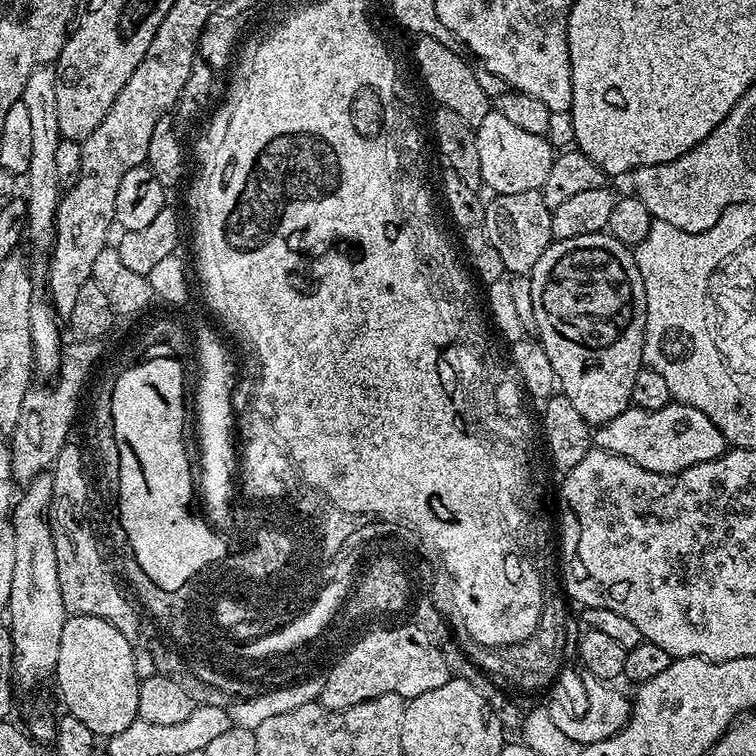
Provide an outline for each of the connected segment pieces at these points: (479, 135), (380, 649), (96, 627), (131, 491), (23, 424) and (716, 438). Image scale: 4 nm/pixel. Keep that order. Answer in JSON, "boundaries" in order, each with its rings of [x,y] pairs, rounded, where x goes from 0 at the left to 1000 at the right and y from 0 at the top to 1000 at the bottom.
{"boundaries":[[[[647,146],[643,156],[628,165],[630,187],[632,188],[632,214],[638,214],[639,247],[652,249],[655,258],[687,257],[690,251],[718,250],[722,230],[728,230],[728,220],[733,210],[733,200],[721,181],[700,177],[680,167],[680,161],[665,151]]],[[[550,832],[524,836],[504,836],[487,841],[480,851],[467,857],[450,876],[450,882],[437,886],[431,907],[423,914],[422,931],[437,939],[458,939],[505,918],[526,918],[536,923],[554,915],[574,913],[595,897],[590,870],[582,869],[566,847]]],[[[91,813],[82,828],[82,849],[77,853],[77,876],[71,905],[79,909],[89,946],[119,960],[123,974],[142,976],[161,971],[172,955],[183,951],[185,896],[177,886],[177,865],[172,849],[135,817]]],[[[233,471],[187,475],[156,497],[148,521],[151,574],[159,612],[156,687],[167,701],[167,712],[172,712],[183,749],[198,759],[198,770],[218,775],[241,771],[243,762],[254,762],[265,746],[274,745],[294,729],[294,722],[275,705],[275,698],[243,679],[246,616],[243,597],[235,591],[235,542],[241,538],[238,524],[243,519],[243,487],[238,481],[242,480]]],[[[97,448],[95,456],[86,459],[79,478],[79,489],[71,499],[69,515],[38,512],[34,526],[29,526],[29,542],[24,548],[24,558],[13,569],[16,598],[16,635],[22,642],[34,643],[57,622],[67,620],[77,601],[91,586],[95,560],[101,556],[101,544],[106,540],[106,522],[112,522],[111,507],[123,496],[122,481],[131,483],[132,450]]],[[[893,532],[864,545],[832,537],[827,545],[817,548],[817,553],[810,553],[787,567],[786,587],[807,601],[817,601],[849,616],[849,622],[865,622],[882,630],[913,616],[923,616],[923,611],[939,611],[960,595],[955,569],[950,569],[950,563],[944,563],[944,558],[939,558],[929,542]]]]}

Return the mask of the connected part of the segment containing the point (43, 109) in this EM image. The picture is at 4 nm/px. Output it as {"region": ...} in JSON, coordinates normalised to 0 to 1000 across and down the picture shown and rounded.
{"region":[[[73,89],[48,90],[45,98],[34,103],[29,136],[34,140],[42,169],[42,201],[40,202],[40,220],[34,229],[34,239],[37,238],[34,317],[36,321],[42,321],[50,332],[62,335],[74,317],[74,279],[82,263],[82,250],[75,229],[75,200],[82,181],[77,172]]]}

